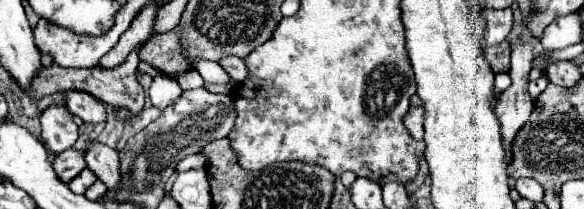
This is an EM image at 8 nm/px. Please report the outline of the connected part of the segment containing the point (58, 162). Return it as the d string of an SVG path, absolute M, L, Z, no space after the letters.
M66 149L58 157L52 159L52 167L62 183L70 183L86 167L84 153L74 151L74 149Z

